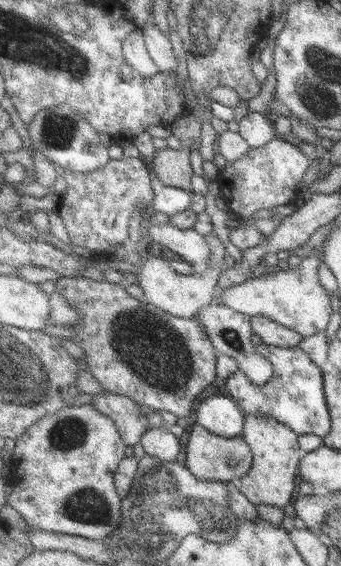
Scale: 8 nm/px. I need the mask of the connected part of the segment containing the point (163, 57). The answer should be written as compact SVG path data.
M154 24L144 29L144 35L151 59L157 65L159 72L171 73L176 71L177 55L173 51L169 37L163 31L159 31Z

